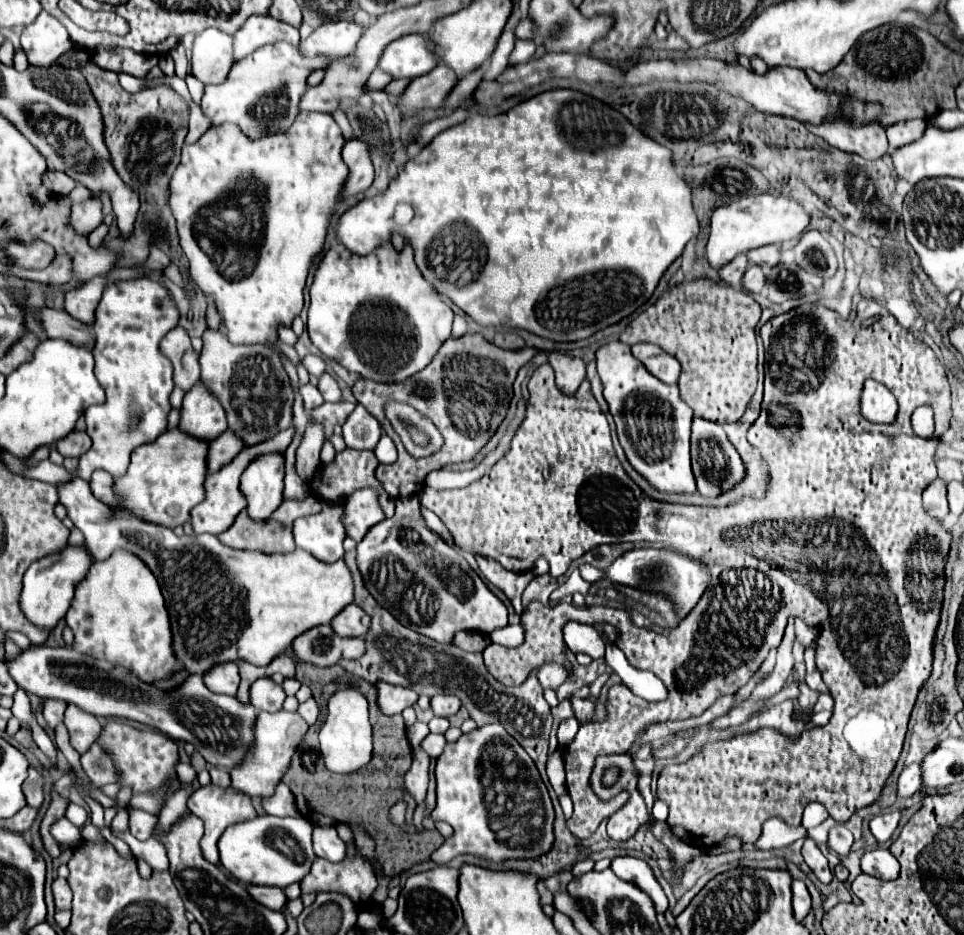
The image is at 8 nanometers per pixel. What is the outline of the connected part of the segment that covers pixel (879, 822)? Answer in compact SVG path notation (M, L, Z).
M892 811L892 813L876 815L876 817L870 819L870 831L872 831L872 835L876 837L878 843L886 843L892 837L892 833L898 827L900 817L902 817L900 811Z

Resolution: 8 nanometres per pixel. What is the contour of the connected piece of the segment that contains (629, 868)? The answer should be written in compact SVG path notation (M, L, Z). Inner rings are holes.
M616 857L616 859L612 859L610 869L620 879L626 879L626 881L634 883L636 887L640 887L640 891L646 891L646 895L652 897L656 909L668 909L668 899L666 899L660 883L654 879L648 863L634 859L634 857Z

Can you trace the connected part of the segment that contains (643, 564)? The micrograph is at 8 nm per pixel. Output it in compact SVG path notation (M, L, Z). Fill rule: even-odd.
M652 547L626 551L616 561L612 561L606 569L583 564L579 567L579 571L582 578L590 583L606 579L614 585L626 585L626 587L634 587L646 593L662 593L664 597L672 601L678 621L682 621L696 607L698 599L702 597L702 593L706 591L710 583L710 571L702 561L696 561L688 555L682 555L670 549L652 549Z

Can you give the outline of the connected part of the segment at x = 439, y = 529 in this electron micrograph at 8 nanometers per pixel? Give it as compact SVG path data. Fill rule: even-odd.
M422 507L422 513L424 513L424 517L426 517L426 525L430 527L430 529L434 529L446 543L450 543L450 545L454 545L454 539L450 537L450 533L448 533L448 529L444 527L444 523L432 513L432 511L428 511L428 509L424 509Z

